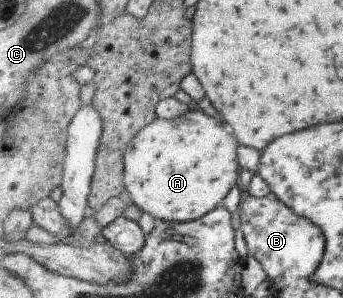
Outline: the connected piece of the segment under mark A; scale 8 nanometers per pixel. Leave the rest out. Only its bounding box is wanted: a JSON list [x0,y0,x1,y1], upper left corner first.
[125,108,238,222]

